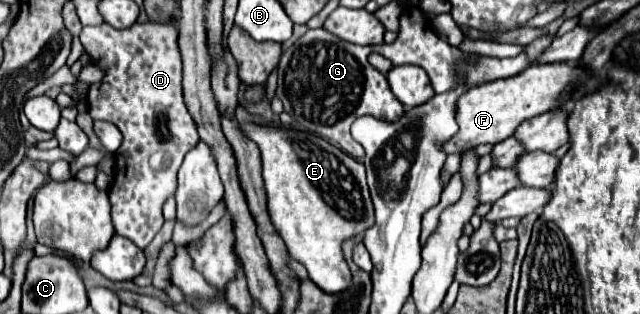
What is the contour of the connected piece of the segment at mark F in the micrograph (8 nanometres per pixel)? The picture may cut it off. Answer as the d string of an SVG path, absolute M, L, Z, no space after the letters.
M533 63L519 75L467 89L457 99L455 119L457 119L459 131L453 135L449 143L443 143L443 153L447 155L465 153L477 145L483 145L483 143L495 145L511 137L517 125L521 125L523 121L539 113L547 113L551 107L555 107L561 91L567 85L571 85L575 77L579 77L579 69L571 63L549 63L549 65Z

